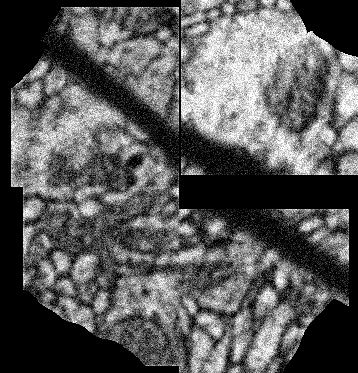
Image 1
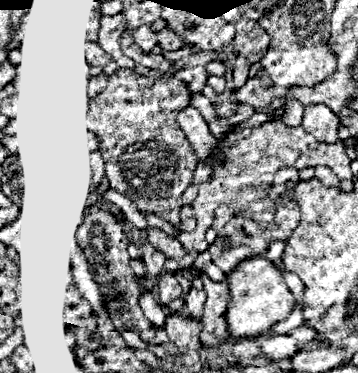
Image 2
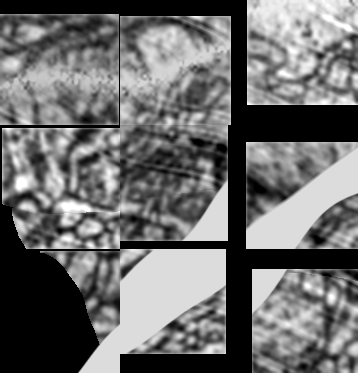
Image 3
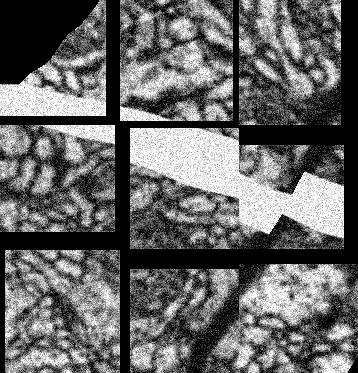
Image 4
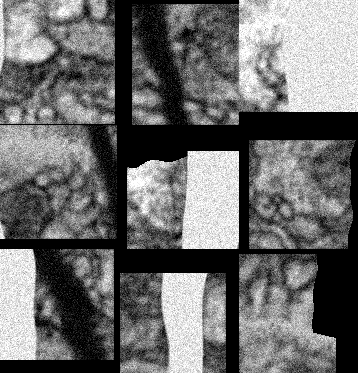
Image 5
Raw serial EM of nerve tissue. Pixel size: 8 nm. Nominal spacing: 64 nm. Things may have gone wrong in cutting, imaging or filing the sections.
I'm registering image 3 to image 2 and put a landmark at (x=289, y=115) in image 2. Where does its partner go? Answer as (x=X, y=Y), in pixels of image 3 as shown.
(x=345, y=208)

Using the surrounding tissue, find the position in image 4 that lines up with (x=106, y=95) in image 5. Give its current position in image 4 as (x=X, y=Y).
(x=255, y=52)

